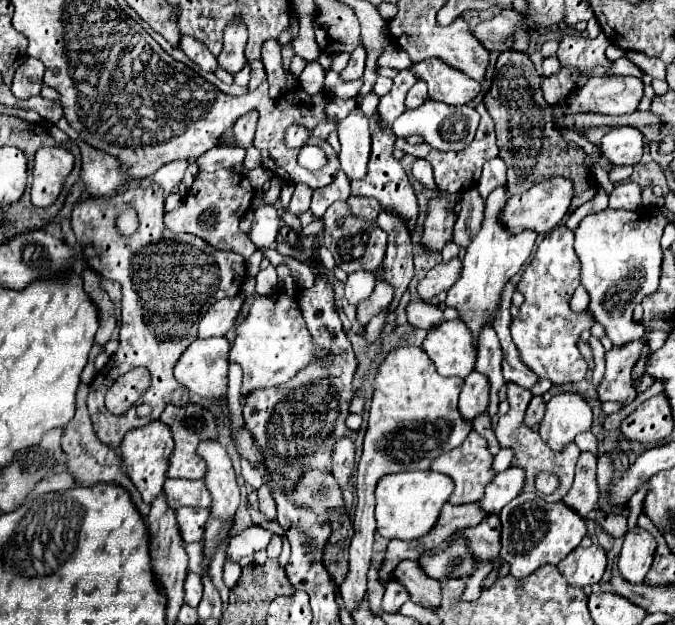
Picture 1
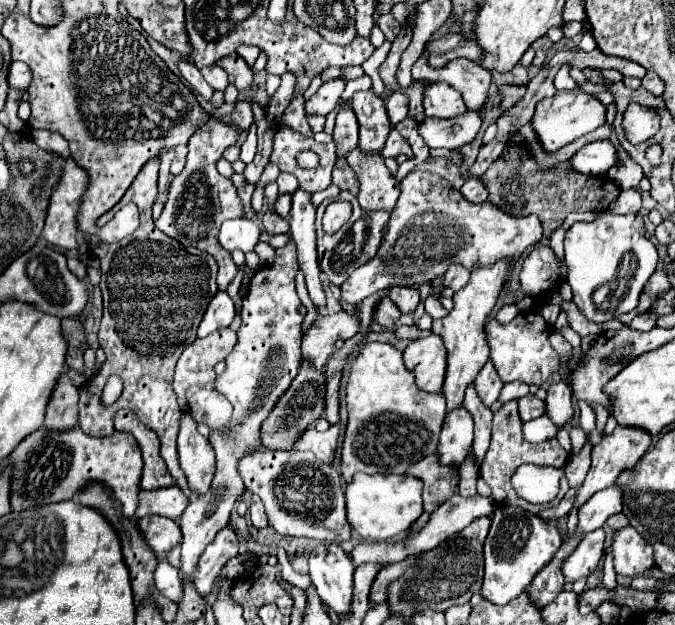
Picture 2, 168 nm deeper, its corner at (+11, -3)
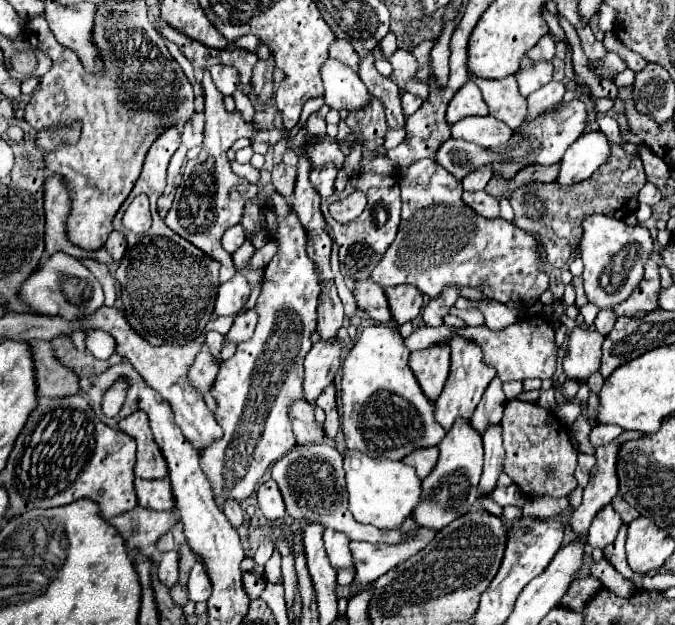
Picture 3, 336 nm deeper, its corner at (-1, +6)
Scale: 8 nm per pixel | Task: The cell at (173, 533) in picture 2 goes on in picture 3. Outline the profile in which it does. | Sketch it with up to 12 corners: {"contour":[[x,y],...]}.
{"contour":[[134,507],[110,523],[130,549],[148,549],[176,523],[170,511]]}

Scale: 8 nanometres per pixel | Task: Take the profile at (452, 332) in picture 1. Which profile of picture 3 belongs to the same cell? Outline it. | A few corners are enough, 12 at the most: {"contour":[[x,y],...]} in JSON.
{"contour":[[448,345],[410,353],[424,395],[436,401],[448,379]]}

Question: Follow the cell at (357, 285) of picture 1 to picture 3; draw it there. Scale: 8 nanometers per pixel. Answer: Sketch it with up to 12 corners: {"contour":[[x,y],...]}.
{"contour":[[432,159],[400,175],[402,221],[370,281],[470,285],[526,309],[542,243],[462,201]]}

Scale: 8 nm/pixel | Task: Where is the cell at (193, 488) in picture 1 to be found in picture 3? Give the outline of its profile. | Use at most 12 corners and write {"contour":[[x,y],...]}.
{"contour":[[136,479],[138,505],[174,511],[170,479]]}

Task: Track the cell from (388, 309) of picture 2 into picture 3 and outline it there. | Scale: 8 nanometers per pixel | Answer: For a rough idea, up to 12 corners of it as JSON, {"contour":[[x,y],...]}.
{"contour":[[358,281],[358,309],[370,319],[392,323],[388,297],[376,283]]}

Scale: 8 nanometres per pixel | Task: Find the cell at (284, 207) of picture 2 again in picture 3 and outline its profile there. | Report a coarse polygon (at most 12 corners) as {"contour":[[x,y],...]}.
{"contour":[[296,167],[272,169],[272,183],[280,195],[290,197],[296,185]]}

